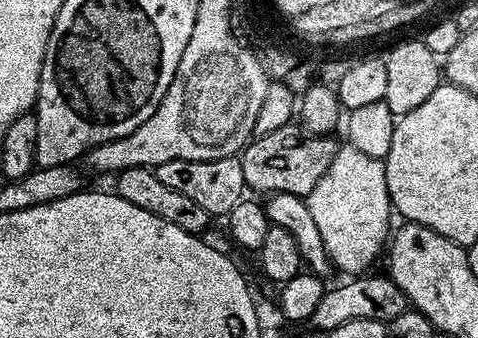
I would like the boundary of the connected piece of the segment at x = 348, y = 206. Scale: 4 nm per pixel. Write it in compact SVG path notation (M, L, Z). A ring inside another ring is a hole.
M338 147L331 166L327 166L327 174L315 182L315 190L309 192L307 199L311 218L315 218L319 234L323 234L323 246L327 246L332 267L349 272L345 274L368 273L377 255L380 252L382 255L390 235L391 205L384 163L371 158L371 154L363 154L363 150Z

